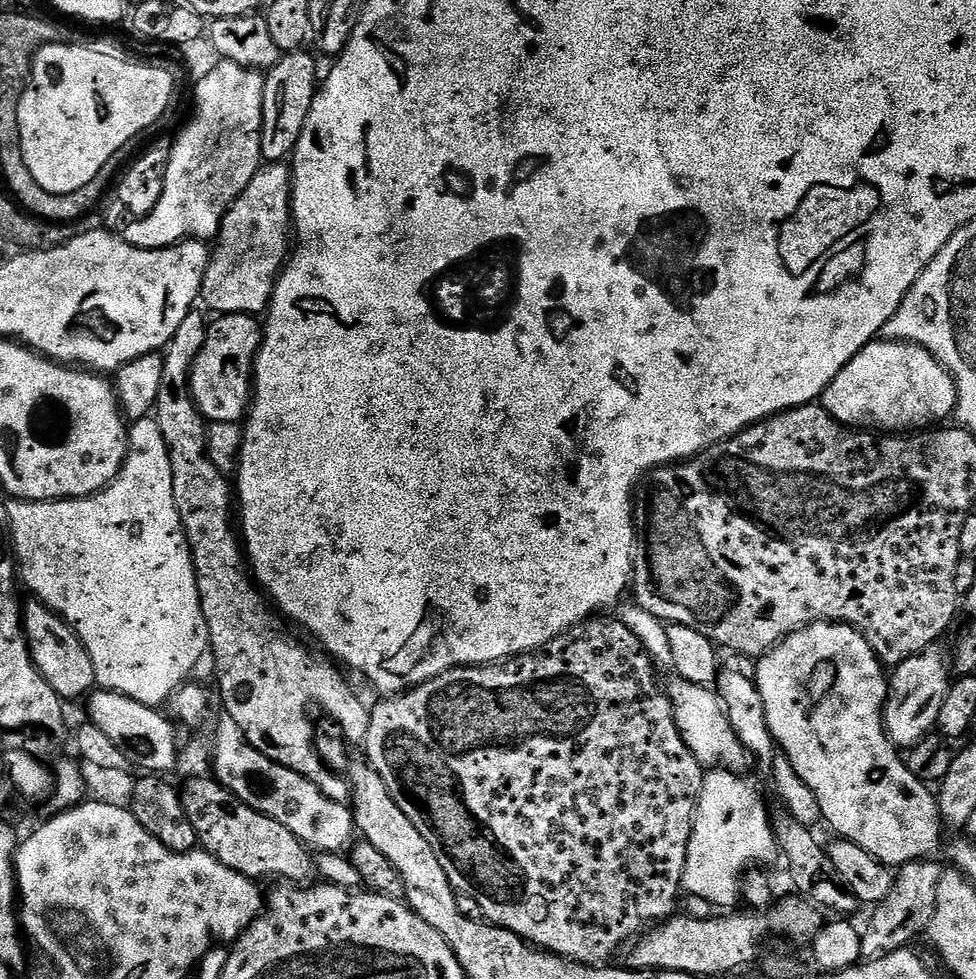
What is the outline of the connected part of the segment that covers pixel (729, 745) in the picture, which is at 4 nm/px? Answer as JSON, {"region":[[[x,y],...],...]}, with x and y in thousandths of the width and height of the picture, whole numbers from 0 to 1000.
{"region":[[[689,693],[689,696],[683,696],[682,706],[685,713],[689,714],[691,737],[699,750],[703,762],[707,762],[711,774],[715,774],[718,782],[722,787],[741,787],[755,791],[765,790],[765,784],[768,784],[766,767],[760,762],[760,758],[756,758],[756,750],[752,750],[752,742],[748,742],[748,737],[744,733],[742,719],[738,716],[737,710],[728,702],[712,699],[711,697],[703,697],[696,693]]]}

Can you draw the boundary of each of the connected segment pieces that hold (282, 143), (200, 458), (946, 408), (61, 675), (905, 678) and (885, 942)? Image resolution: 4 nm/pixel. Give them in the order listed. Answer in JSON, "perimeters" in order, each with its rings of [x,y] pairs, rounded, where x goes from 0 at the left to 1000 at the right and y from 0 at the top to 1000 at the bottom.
{"perimeters":[[[[316,51],[292,53],[280,69],[274,70],[270,78],[270,115],[268,116],[268,133],[266,134],[266,157],[275,165],[291,165],[303,152],[305,141],[309,141],[309,129],[314,129],[314,116],[318,116],[318,108],[324,99],[326,78],[324,82],[324,61]]],[[[203,317],[193,319],[190,328],[169,356],[166,395],[158,418],[158,427],[162,435],[166,435],[166,445],[170,447],[170,456],[174,460],[174,476],[178,484],[178,509],[197,559],[205,618],[213,640],[215,670],[216,673],[221,673],[221,699],[225,702],[223,715],[224,718],[225,715],[230,718],[228,724],[236,733],[240,733],[244,745],[250,751],[251,758],[260,766],[311,793],[334,815],[356,822],[359,817],[358,798],[351,792],[341,789],[328,773],[328,768],[324,764],[326,748],[320,745],[320,731],[316,726],[324,722],[329,723],[334,730],[341,731],[350,743],[357,744],[355,756],[361,762],[372,761],[376,757],[381,728],[378,720],[373,720],[361,708],[360,701],[352,696],[351,688],[347,686],[349,683],[335,669],[323,670],[322,667],[316,666],[315,660],[309,655],[302,654],[291,642],[292,634],[286,628],[279,629],[280,622],[273,616],[261,591],[251,583],[252,572],[248,567],[248,552],[240,534],[240,498],[235,487],[225,482],[223,476],[219,476],[219,472],[213,469],[214,434],[201,417],[201,413],[197,410],[197,400],[194,398],[194,382],[197,380],[198,369],[210,352],[213,340],[213,327],[204,319]]],[[[899,345],[850,390],[842,415],[858,431],[871,437],[926,443],[931,439],[951,439],[960,431],[970,430],[967,428],[980,419],[980,392],[975,381],[943,351]]],[[[33,611],[23,621],[25,648],[29,651],[29,663],[37,682],[48,693],[49,700],[54,703],[63,715],[73,717],[83,711],[89,712],[99,702],[96,688],[96,676],[92,676],[92,668],[88,660],[80,652],[77,644],[71,639],[60,627],[48,621],[43,614]]],[[[954,660],[945,663],[939,670],[928,672],[923,678],[916,682],[910,696],[910,712],[906,718],[906,745],[914,759],[922,766],[933,766],[943,757],[949,755],[961,737],[961,725],[965,725],[965,717],[971,708],[973,698],[973,670],[963,660]]],[[[954,877],[938,878],[925,884],[917,892],[912,913],[905,922],[892,928],[893,937],[889,945],[883,948],[882,974],[885,981],[899,981],[921,968],[929,968],[942,956],[946,957],[953,946],[953,938],[957,938],[957,930],[961,921],[961,901],[964,884],[955,883]]]]}

